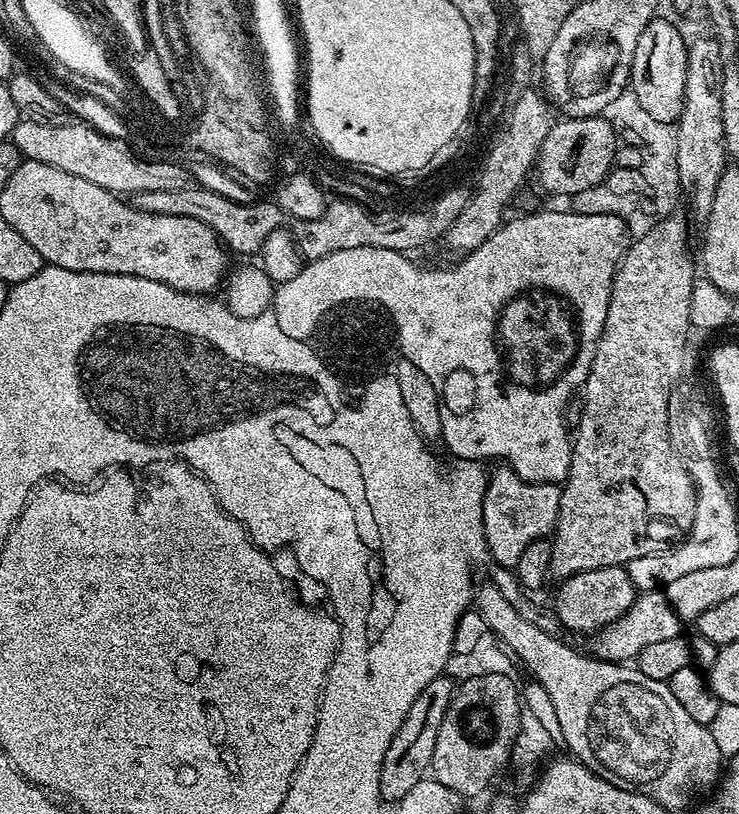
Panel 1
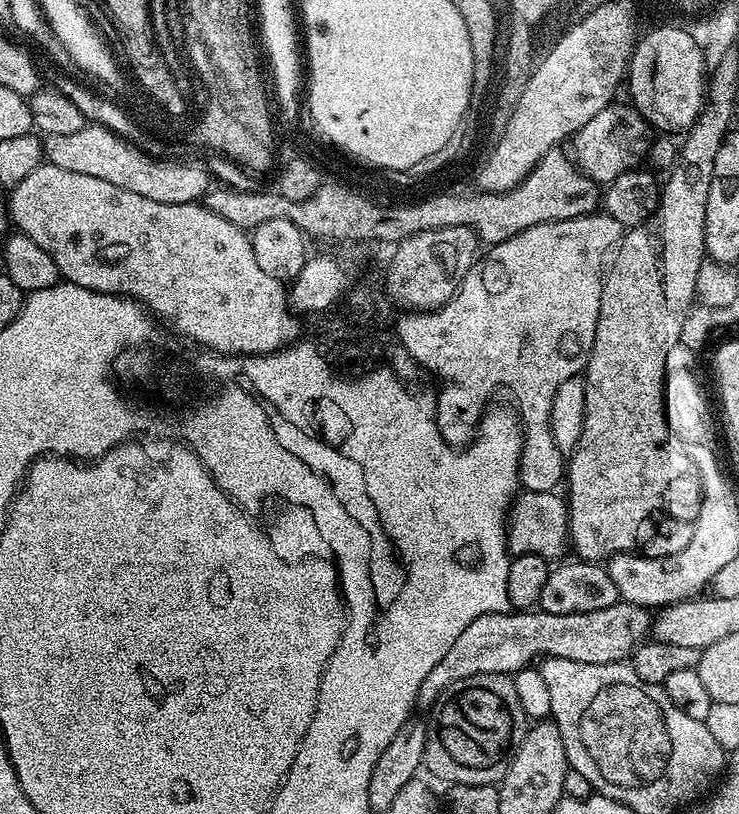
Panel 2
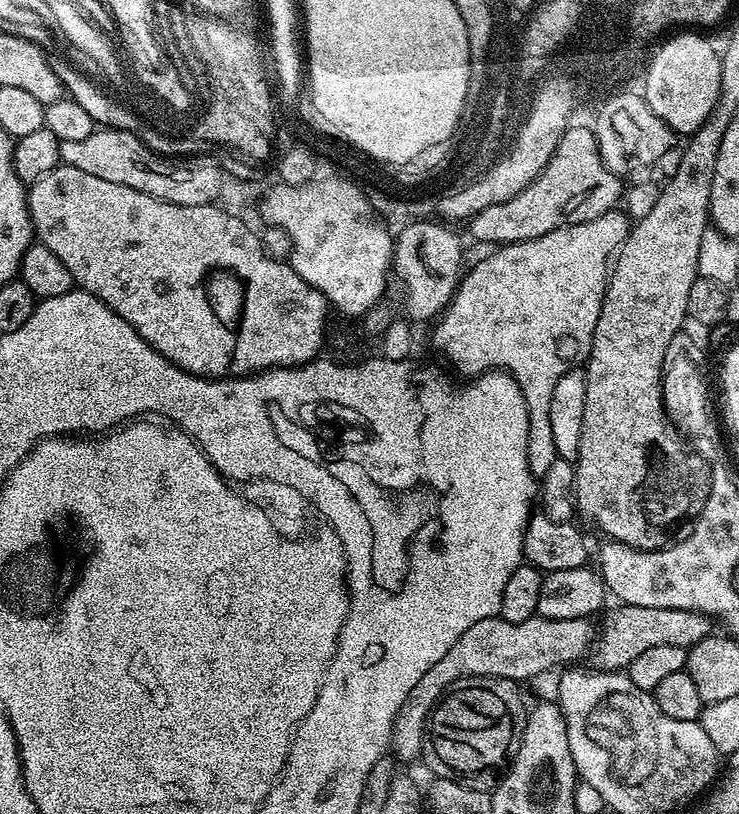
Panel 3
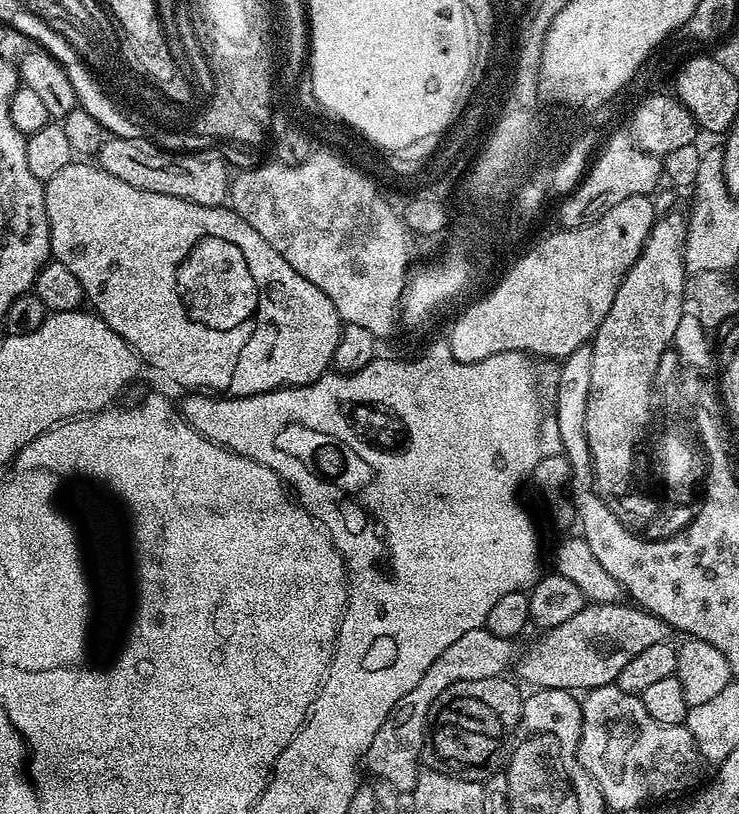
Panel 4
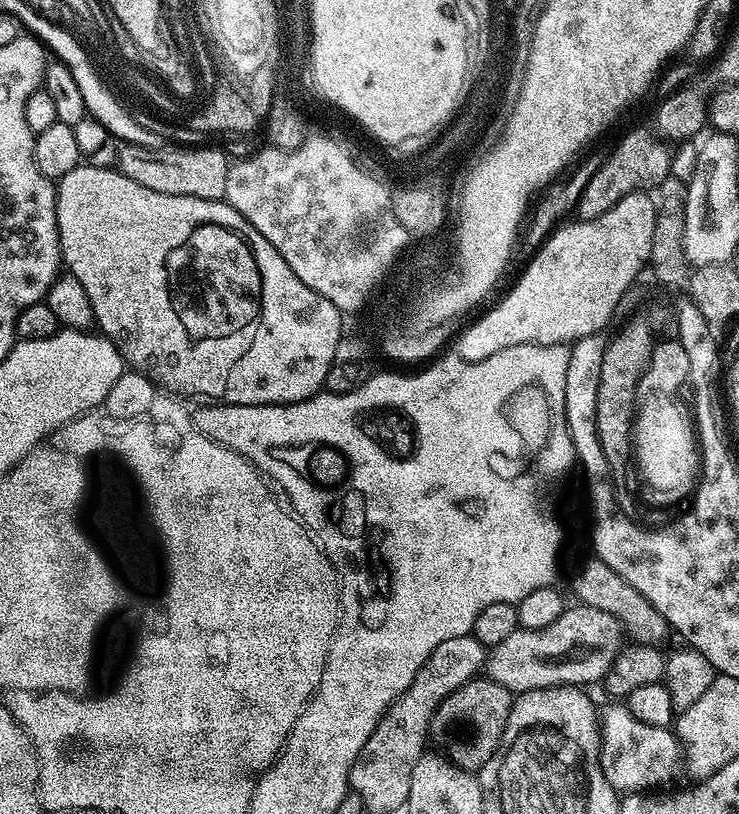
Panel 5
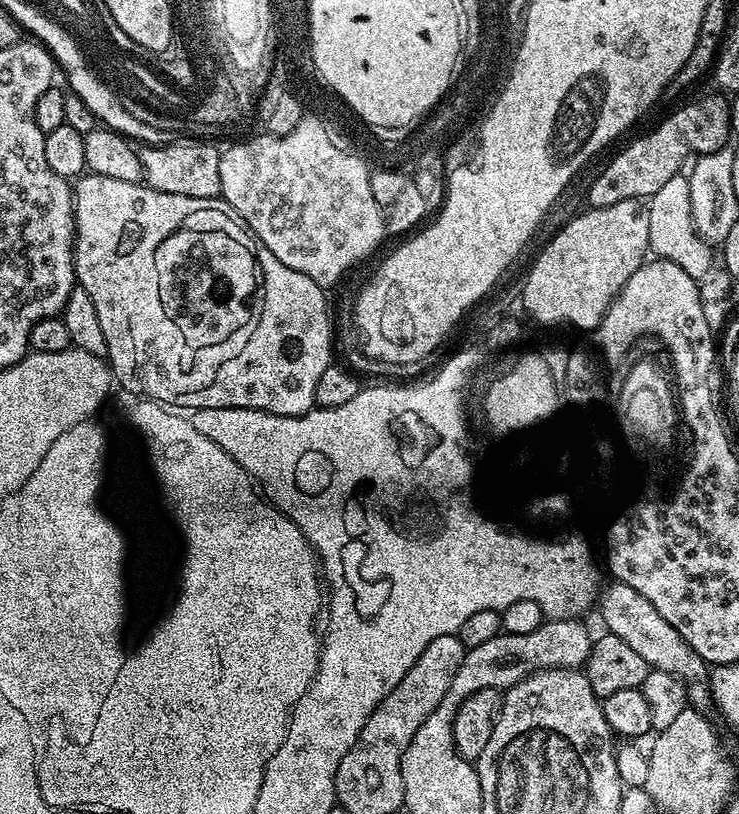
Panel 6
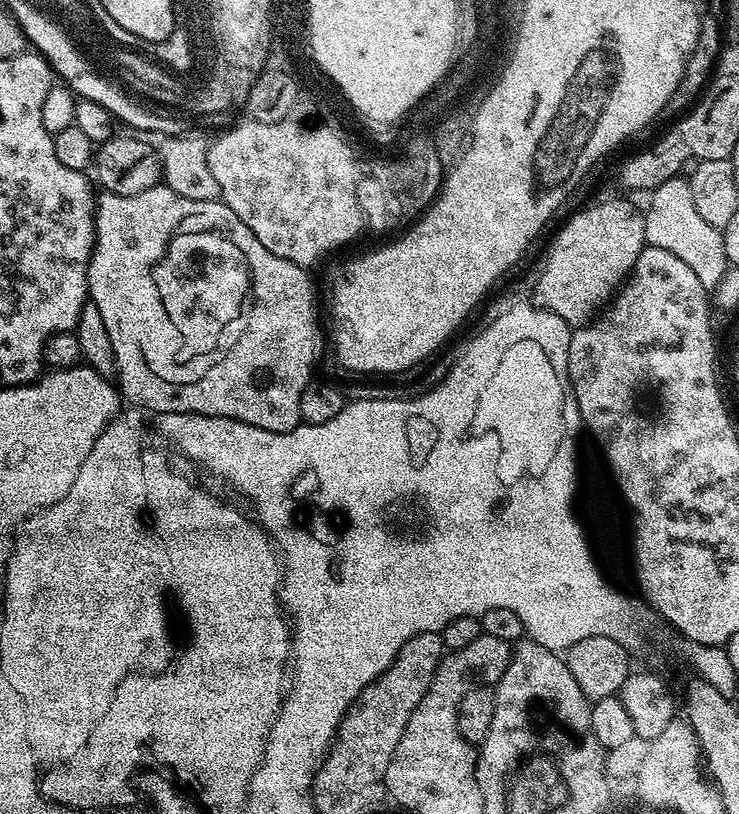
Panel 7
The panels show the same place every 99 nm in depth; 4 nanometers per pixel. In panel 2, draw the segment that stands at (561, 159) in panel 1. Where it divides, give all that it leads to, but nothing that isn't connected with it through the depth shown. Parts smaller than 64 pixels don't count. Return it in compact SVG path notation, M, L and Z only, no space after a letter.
M613 102L598 110L598 114L594 114L594 118L579 128L570 140L570 155L577 168L601 186L609 185L618 174L635 169L639 165L636 163L649 155L650 125L635 107L625 104Z

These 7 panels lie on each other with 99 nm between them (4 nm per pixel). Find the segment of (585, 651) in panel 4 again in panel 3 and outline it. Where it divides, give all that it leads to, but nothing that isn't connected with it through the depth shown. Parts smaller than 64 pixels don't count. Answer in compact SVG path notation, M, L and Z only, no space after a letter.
M620 604L604 620L604 625L599 625L594 636L594 647L591 649L591 667L605 672L614 672L627 669L638 654L650 650L653 646L682 646L690 649L698 642L702 642L713 631L714 624L709 617L703 616L701 612L694 610L676 610L674 608L663 608L662 606L634 606L633 604Z

